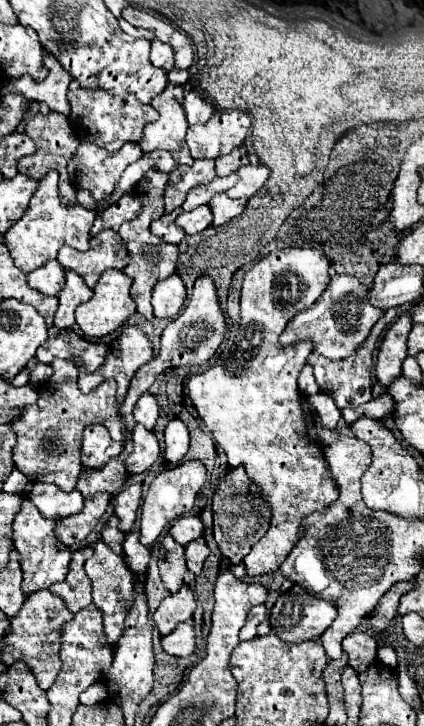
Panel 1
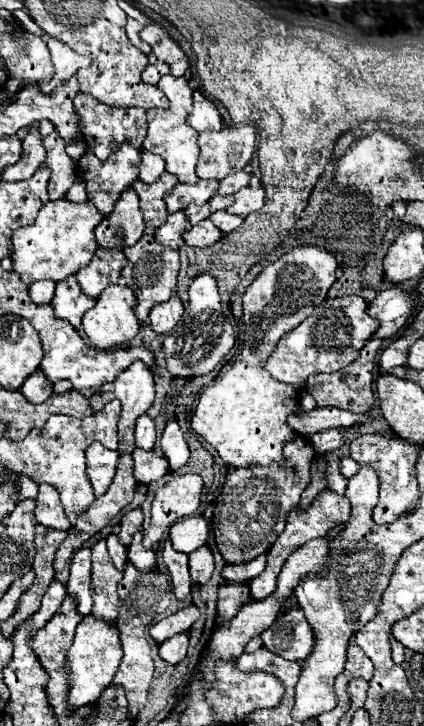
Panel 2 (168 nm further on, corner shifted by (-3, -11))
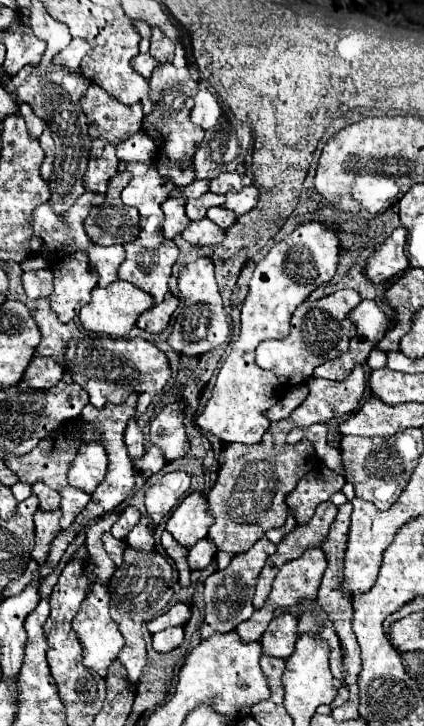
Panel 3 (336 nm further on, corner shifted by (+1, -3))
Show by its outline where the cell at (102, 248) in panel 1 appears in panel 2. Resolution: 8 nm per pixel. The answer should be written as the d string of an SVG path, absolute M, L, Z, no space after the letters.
M99 247L91 259L91 263L75 273L79 287L89 297L99 297L101 291L117 283L121 277L121 269L125 267L127 259L119 249L103 249Z

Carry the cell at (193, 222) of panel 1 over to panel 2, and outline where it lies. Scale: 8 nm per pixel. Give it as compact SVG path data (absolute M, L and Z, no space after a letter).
M205 219L197 225L193 225L189 231L185 231L183 239L187 245L191 247L209 247L215 241L219 241L223 237L223 233L211 223L211 219Z

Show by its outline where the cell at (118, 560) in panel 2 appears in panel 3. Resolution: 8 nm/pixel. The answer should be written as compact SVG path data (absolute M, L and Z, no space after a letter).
M103 533L103 547L105 547L107 555L113 559L113 563L119 567L123 563L123 551L125 551L127 543L115 539L111 533Z

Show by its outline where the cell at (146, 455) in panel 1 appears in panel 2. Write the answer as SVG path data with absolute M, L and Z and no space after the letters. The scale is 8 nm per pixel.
M135 449L133 451L133 463L135 463L135 479L139 483L151 483L151 481L159 481L167 471L167 459L157 455L155 451L143 451L143 449Z

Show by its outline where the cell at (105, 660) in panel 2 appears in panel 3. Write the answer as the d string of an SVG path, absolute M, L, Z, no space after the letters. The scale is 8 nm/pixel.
M95 585L93 591L85 597L85 601L81 603L81 609L73 621L73 629L79 635L79 641L83 645L83 663L89 669L97 671L101 677L105 677L111 661L119 655L119 651L125 645L125 639L119 633L117 623L109 615L109 591L105 585Z

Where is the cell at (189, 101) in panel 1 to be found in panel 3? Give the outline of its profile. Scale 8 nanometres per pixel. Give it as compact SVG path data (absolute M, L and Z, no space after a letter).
M201 87L199 93L195 95L195 105L193 105L193 111L191 111L191 121L203 129L211 129L217 125L221 117L221 105L217 103L215 95Z

